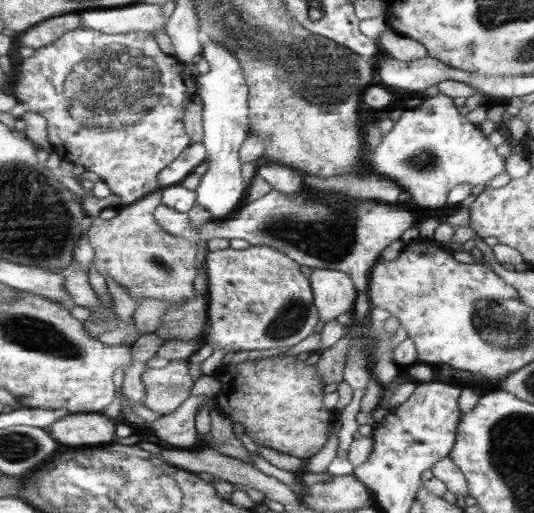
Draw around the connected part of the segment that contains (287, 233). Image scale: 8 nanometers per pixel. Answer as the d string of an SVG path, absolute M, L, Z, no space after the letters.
M307 186L301 187L296 193L284 193L273 189L269 194L255 202L246 203L229 220L215 222L212 219L205 222L201 228L193 228L189 213L181 213L159 204L154 213L158 224L174 236L182 237L191 243L205 243L215 238L225 238L229 241L235 239L247 240L251 245L267 246L286 253L287 256L298 261L302 266L311 269L334 269L345 272L351 276L358 289L358 300L355 306L353 326L356 326L356 338L344 372L344 380L354 391L351 402L340 412L339 422L342 429L336 433L338 447L335 456L345 459L351 445L355 442L353 434L359 430L359 410L364 392L367 390L371 378L370 359L370 314L372 313L372 300L370 299L370 276L374 267L382 260L382 254L388 247L400 240L402 234L414 225L409 211L397 210L399 206L390 206L376 200L358 200L353 196L348 200L345 208L335 208L324 199L321 191Z

